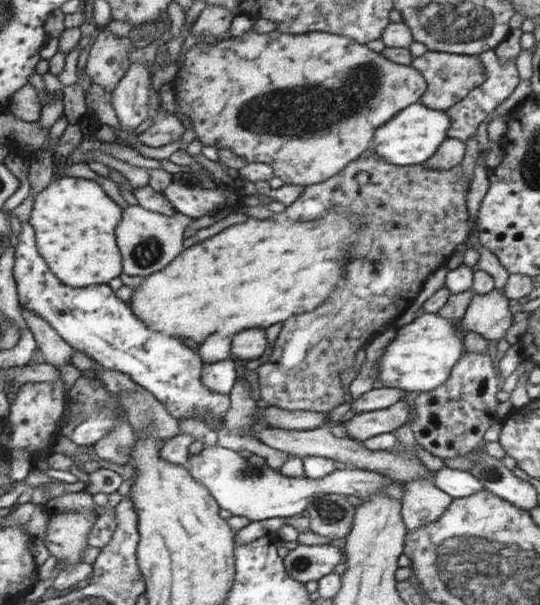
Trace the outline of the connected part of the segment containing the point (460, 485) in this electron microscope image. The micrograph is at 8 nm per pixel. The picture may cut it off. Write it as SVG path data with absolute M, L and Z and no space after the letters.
M446 467L435 472L432 484L451 498L466 497L483 489L483 483L474 478L470 471Z

